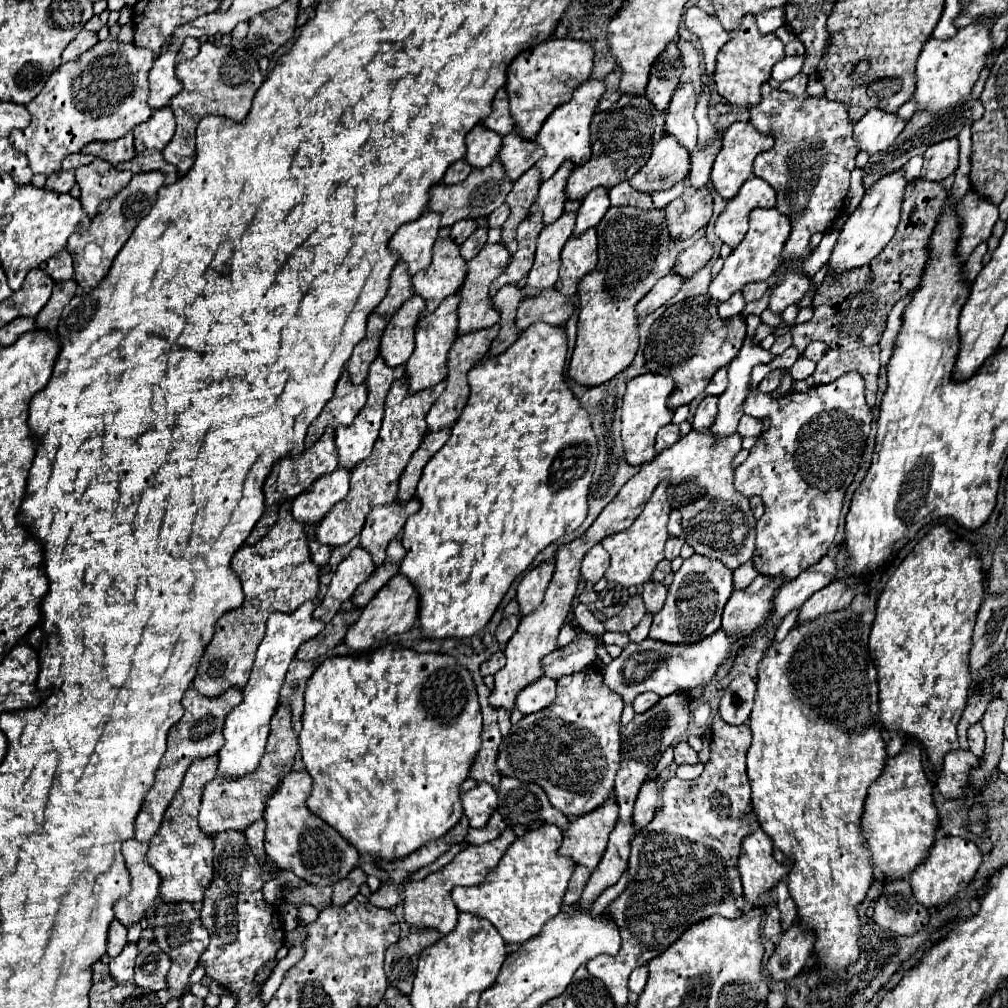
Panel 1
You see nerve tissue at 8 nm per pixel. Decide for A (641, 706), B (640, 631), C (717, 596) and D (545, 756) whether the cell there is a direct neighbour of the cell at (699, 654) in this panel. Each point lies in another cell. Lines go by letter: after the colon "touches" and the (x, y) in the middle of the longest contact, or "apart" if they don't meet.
A: touches (644, 693)
B: touches (640, 641)
C: touches (682, 644)
D: touches (610, 689)

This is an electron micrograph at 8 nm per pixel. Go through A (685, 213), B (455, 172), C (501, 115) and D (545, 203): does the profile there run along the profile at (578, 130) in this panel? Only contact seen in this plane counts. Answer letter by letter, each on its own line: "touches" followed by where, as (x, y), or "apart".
A: apart
B: apart
C: apart
D: touches (559, 167)

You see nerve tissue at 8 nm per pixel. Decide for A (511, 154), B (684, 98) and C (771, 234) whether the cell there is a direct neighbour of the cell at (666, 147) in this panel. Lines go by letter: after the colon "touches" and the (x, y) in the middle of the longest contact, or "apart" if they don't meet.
A: apart
B: touches (678, 141)
C: apart

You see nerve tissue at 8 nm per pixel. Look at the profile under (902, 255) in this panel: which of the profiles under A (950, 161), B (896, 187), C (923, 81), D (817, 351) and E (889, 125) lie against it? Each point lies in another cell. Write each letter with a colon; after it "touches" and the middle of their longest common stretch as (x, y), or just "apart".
A: touches (930, 180)
B: touches (885, 244)
C: apart
D: touches (822, 341)
E: apart

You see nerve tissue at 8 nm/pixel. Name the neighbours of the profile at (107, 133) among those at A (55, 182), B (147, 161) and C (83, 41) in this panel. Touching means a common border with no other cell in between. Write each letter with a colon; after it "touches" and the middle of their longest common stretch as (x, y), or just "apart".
A: touches (54, 173)
B: apart
C: touches (81, 54)

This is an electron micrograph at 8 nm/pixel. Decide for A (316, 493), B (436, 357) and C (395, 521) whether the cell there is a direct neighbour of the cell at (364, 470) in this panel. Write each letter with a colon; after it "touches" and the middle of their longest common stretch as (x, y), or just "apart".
A: touches (339, 500)
B: touches (420, 389)
C: touches (371, 509)

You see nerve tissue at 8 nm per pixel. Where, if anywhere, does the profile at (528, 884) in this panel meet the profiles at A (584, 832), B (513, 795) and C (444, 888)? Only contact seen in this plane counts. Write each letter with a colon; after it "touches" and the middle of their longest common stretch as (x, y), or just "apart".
A: touches (565, 855)
B: touches (539, 827)
C: touches (478, 883)

